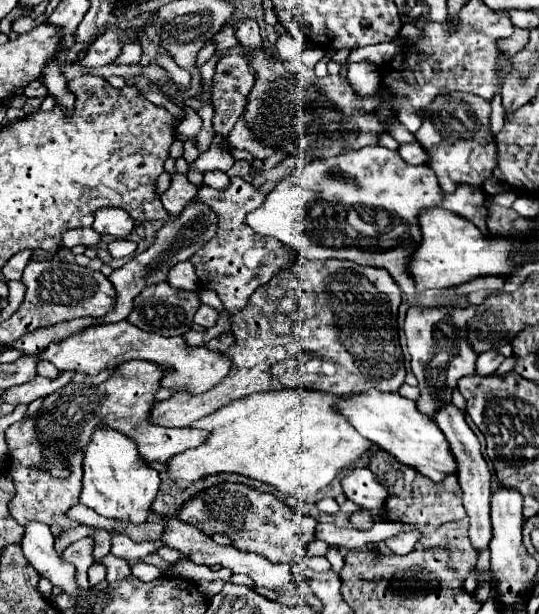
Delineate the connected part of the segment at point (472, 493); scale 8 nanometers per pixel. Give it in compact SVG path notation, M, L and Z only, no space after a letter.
M447 404L445 408L441 408L435 414L435 422L441 428L441 432L445 432L445 438L449 440L449 448L451 448L453 456L457 456L457 476L459 476L459 484L461 484L461 490L463 490L463 506L465 506L469 522L471 522L469 538L471 538L471 544L481 552L483 548L489 546L489 540L491 540L491 520L489 520L491 472L489 472L489 466L487 466L485 458L481 456L477 436L467 426L465 416L453 404Z

